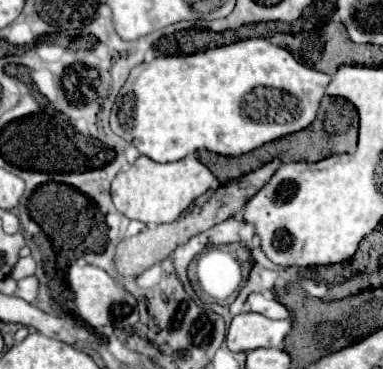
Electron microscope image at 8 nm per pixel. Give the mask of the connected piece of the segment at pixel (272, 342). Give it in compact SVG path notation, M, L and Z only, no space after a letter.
M241 313L231 321L231 327L227 331L227 347L231 351L253 351L259 347L281 347L285 335L291 331L291 321L275 321L261 313Z

